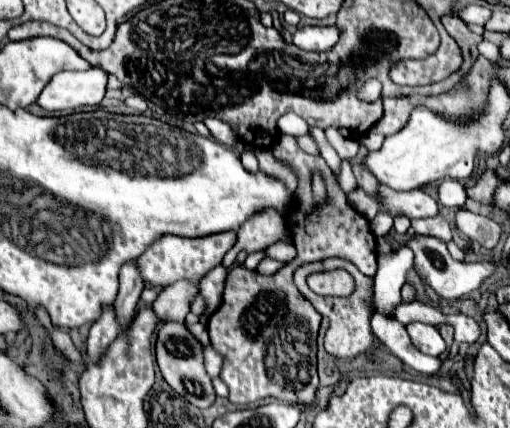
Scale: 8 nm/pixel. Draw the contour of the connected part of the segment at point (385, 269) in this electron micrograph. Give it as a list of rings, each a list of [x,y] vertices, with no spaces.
[[[409,248],[379,256],[379,270],[375,274],[375,302],[379,314],[391,314],[391,310],[401,302],[401,286],[405,284],[405,274],[414,264],[414,253]]]

